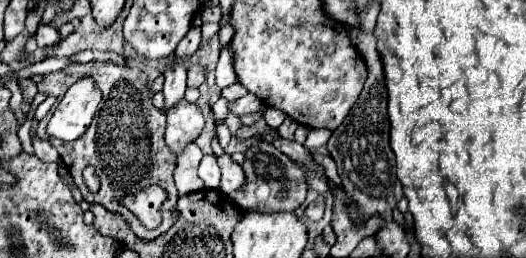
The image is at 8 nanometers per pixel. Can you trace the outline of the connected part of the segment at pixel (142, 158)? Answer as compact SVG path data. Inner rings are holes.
M88 62L88 64L72 64L60 72L46 74L44 80L38 84L38 90L48 94L48 96L58 96L62 98L62 92L66 84L60 82L74 82L78 78L92 76L96 80L96 86L102 90L104 98L102 104L98 106L98 112L86 130L78 140L74 142L60 142L58 138L50 138L46 134L46 118L40 122L38 136L44 140L50 140L54 148L60 152L64 164L70 170L70 176L74 178L78 190L82 192L84 200L90 204L102 204L106 210L120 214L126 224L130 224L130 230L136 232L138 238L142 240L156 240L160 234L168 232L168 228L174 224L174 210L176 210L176 200L178 200L178 190L174 186L172 174L176 168L176 156L166 148L164 142L164 126L166 126L166 114L162 110L156 110L152 106L152 92L148 88L146 74L138 68L128 68L122 64L114 62ZM86 164L94 164L96 174L100 178L100 192L90 194L86 190L86 184L82 180L82 170ZM146 186L162 186L168 192L168 200L162 206L162 224L156 230L146 230L124 206L120 206L116 200L128 192L136 192Z

